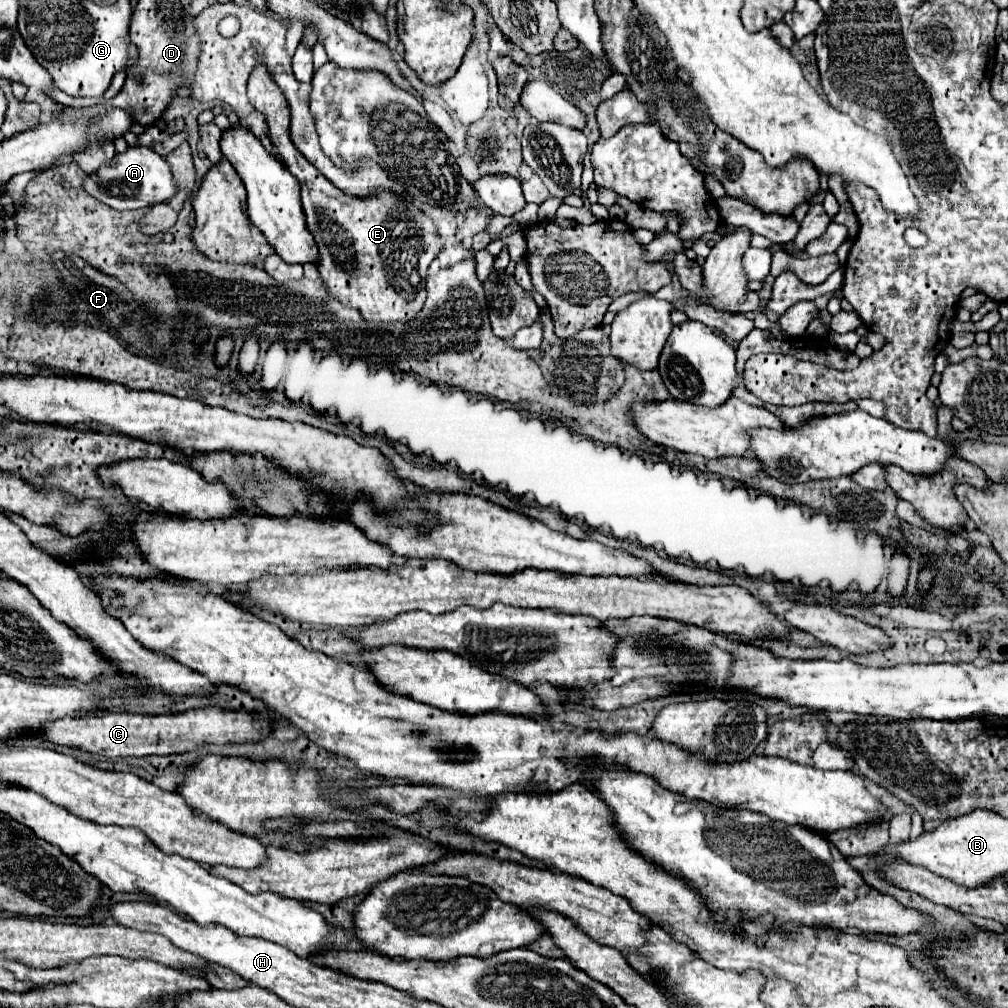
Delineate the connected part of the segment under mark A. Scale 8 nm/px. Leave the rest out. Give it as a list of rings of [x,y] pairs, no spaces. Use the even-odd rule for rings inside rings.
[[[146,146],[128,148],[124,154],[116,154],[98,174],[88,174],[82,188],[98,202],[108,204],[114,210],[136,210],[148,208],[158,202],[166,202],[176,194],[176,184],[166,160]]]

